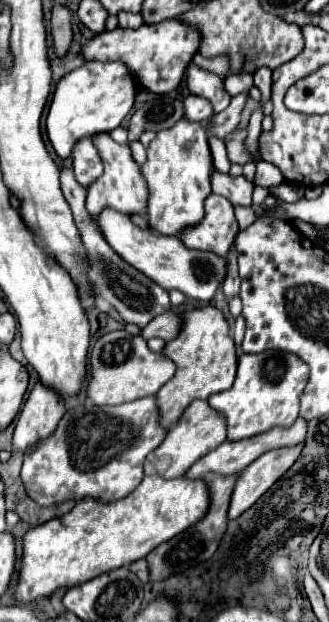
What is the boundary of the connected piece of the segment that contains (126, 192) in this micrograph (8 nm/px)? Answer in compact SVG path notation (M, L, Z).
M100 134L92 138L94 146L98 148L102 162L104 162L104 174L88 186L88 198L86 198L86 208L92 216L98 216L104 208L114 208L116 212L122 212L126 216L140 214L144 216L146 202L148 202L148 186L144 182L144 176L140 172L140 166L134 162L130 148L126 144L118 144L110 138L110 134Z

